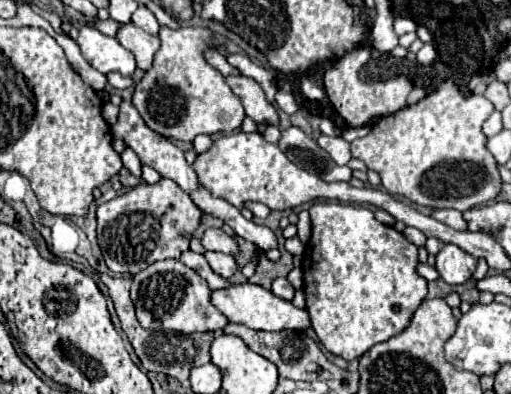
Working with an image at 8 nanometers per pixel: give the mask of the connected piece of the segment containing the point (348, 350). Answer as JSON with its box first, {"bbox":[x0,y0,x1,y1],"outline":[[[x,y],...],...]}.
{"bbox":[302,202,426,360],"outline":[[[316,202],[308,212],[312,220],[312,236],[302,256],[306,310],[322,346],[334,356],[354,360],[374,344],[386,342],[388,338],[400,334],[408,326],[418,304],[426,298],[426,280],[416,274],[418,248],[396,228],[380,224],[374,218],[374,212],[364,206]]]}

